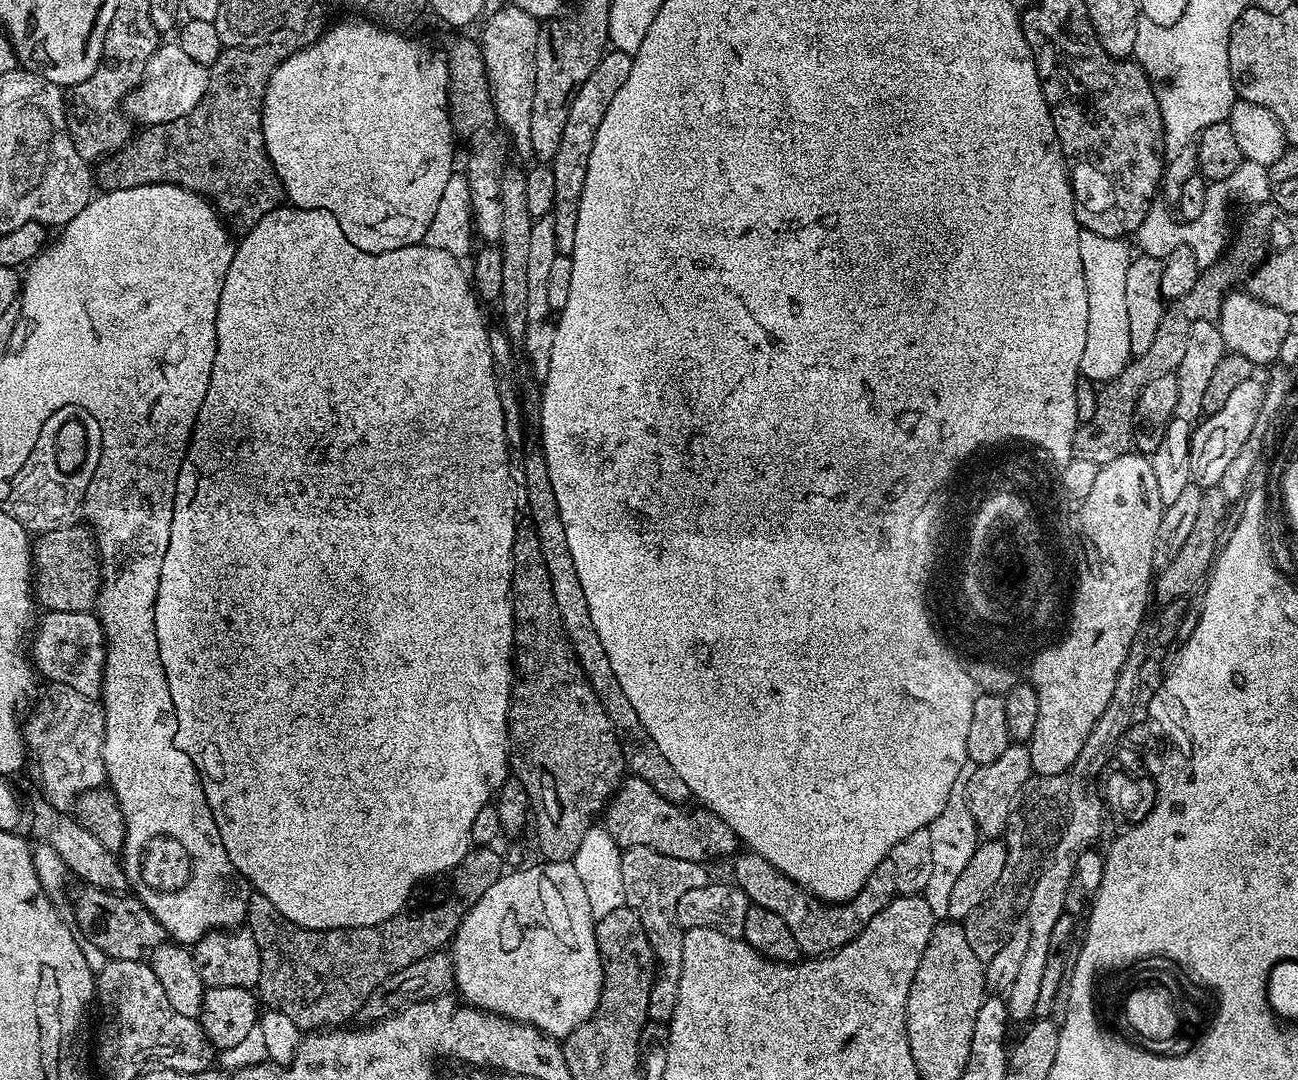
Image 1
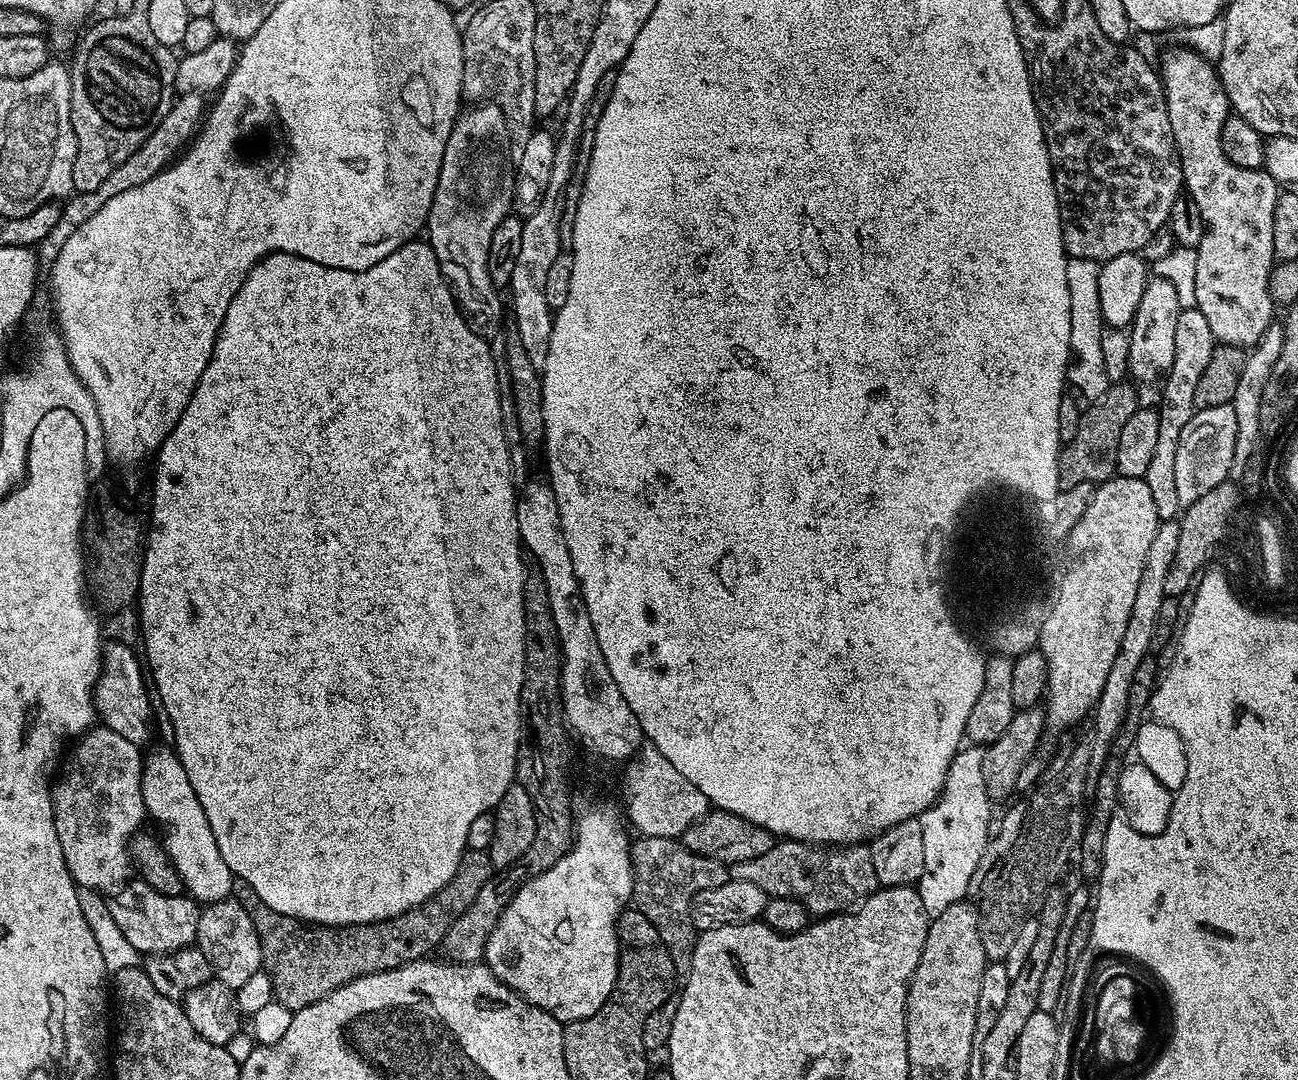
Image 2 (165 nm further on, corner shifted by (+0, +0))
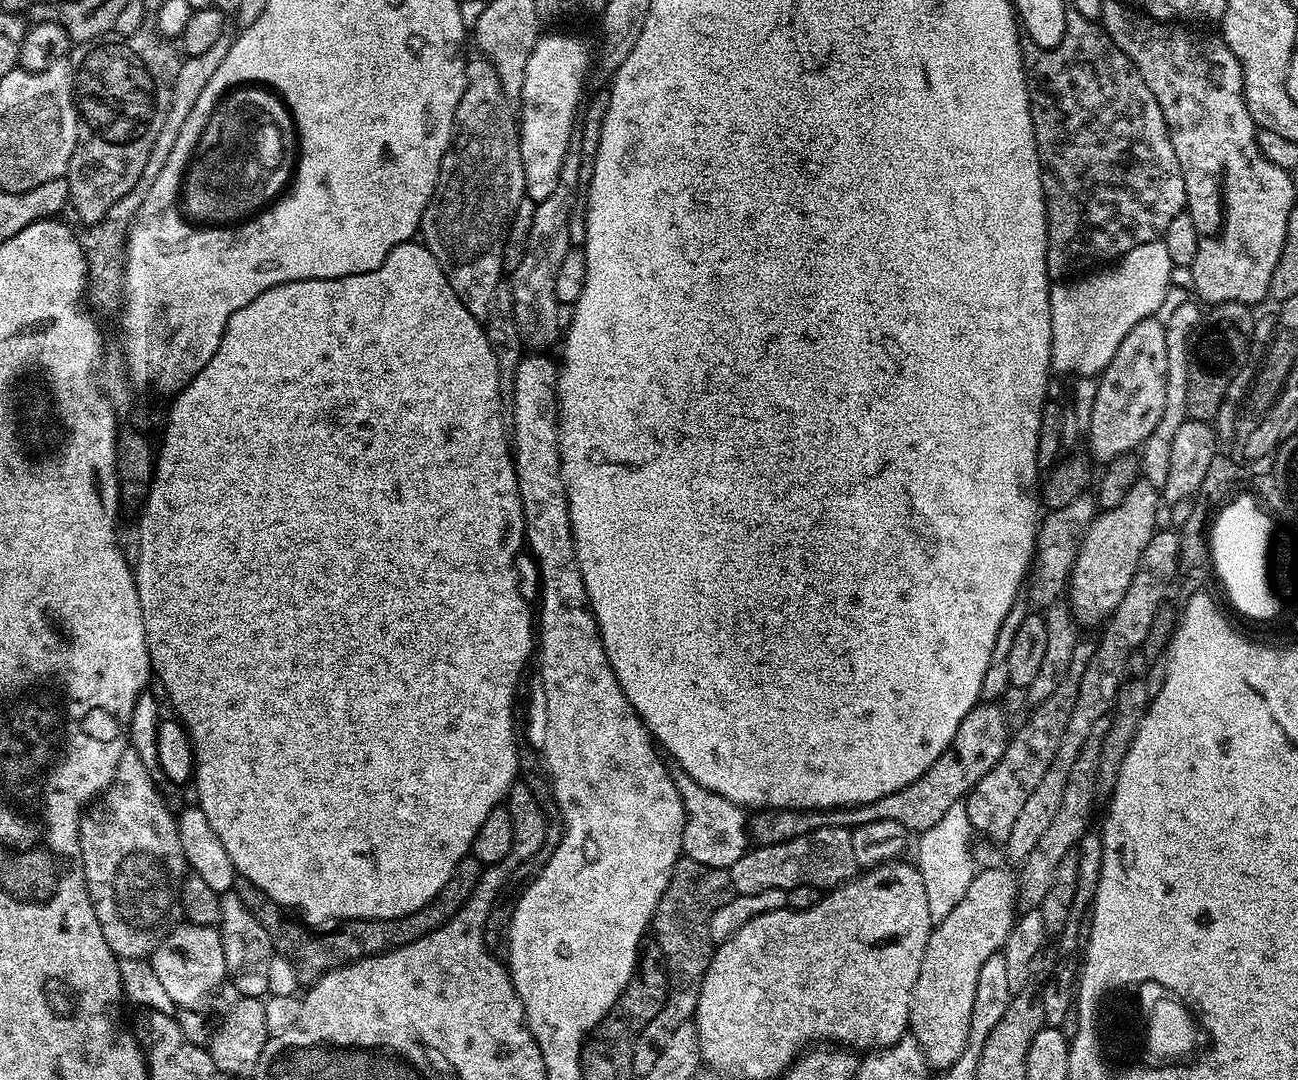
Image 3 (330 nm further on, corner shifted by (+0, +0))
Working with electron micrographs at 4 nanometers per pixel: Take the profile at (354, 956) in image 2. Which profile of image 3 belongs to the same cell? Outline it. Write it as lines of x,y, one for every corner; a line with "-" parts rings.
463,856
458,866
454,866
454,874
448,879
446,886
442,886
436,897
417,912
389,920
346,920
327,930
317,930
299,919
287,920
284,917
285,909
273,902
262,890
258,890
258,886
254,886
254,882
250,882
245,876
237,875
234,891
238,898
242,898
242,906
246,906
246,910
250,910
250,914
258,918
258,926
266,930
275,955
286,958
286,962
294,966
294,974
299,978
301,985
310,986
330,970
345,968
355,960
363,960
365,956
376,956
380,952
390,951
391,948
401,948
438,930
462,907
466,898
470,898
474,886
480,880
481,871
482,865
475,856

